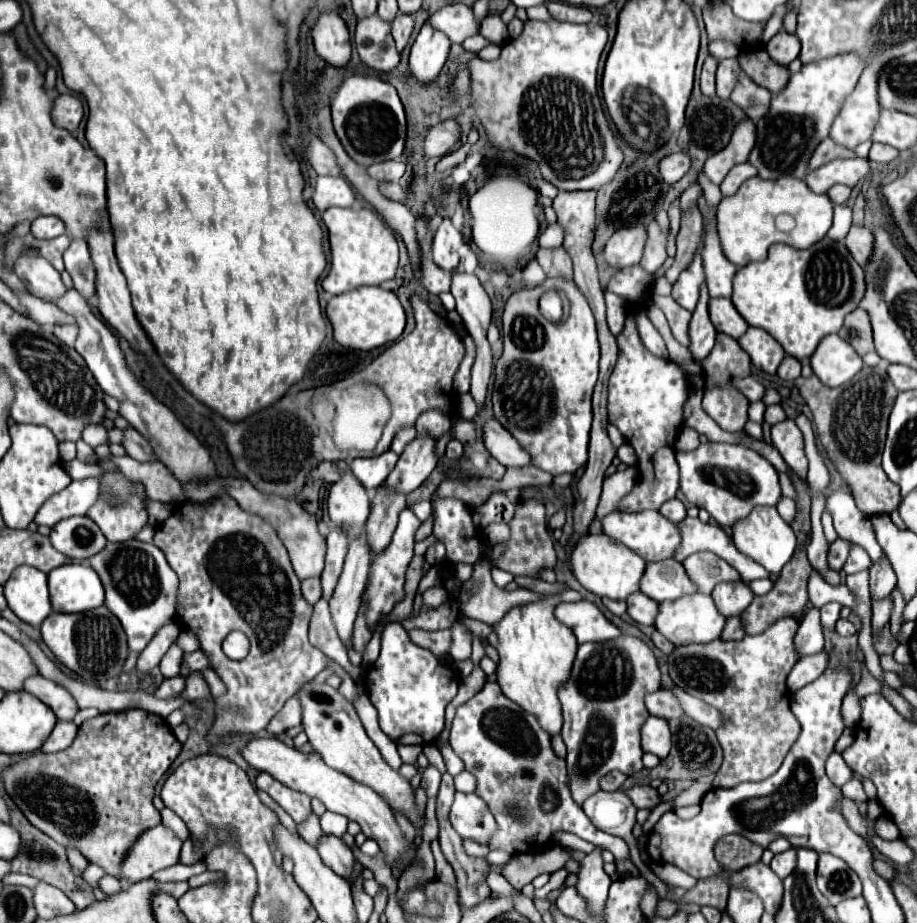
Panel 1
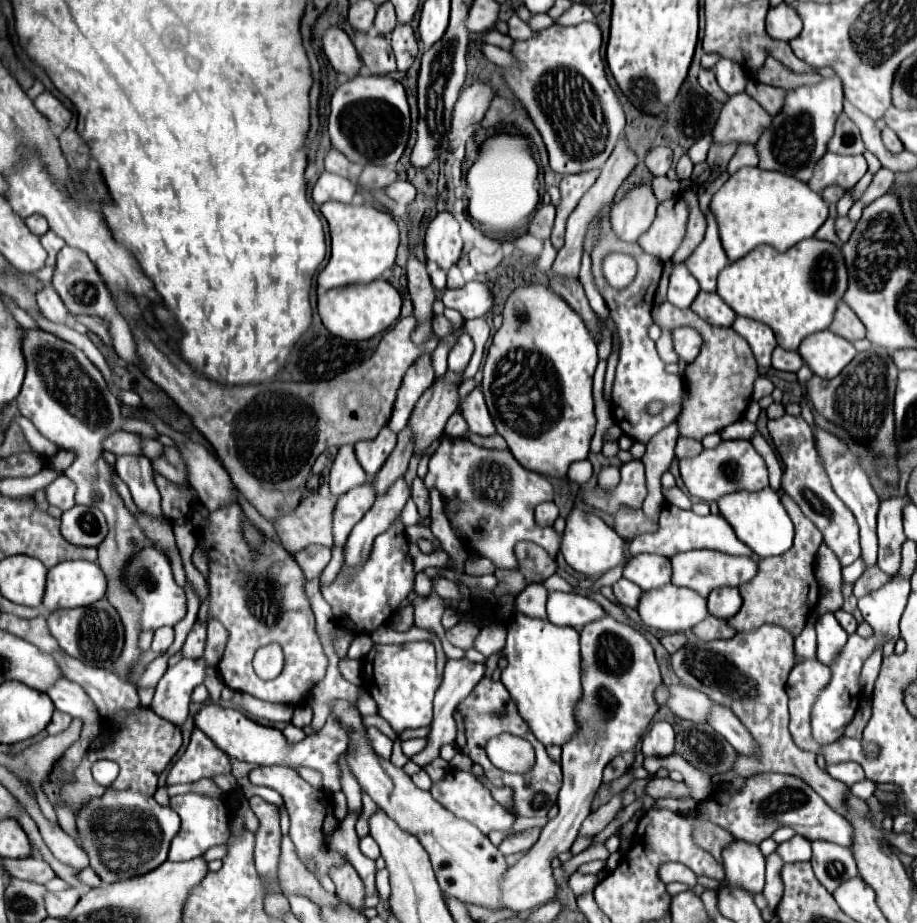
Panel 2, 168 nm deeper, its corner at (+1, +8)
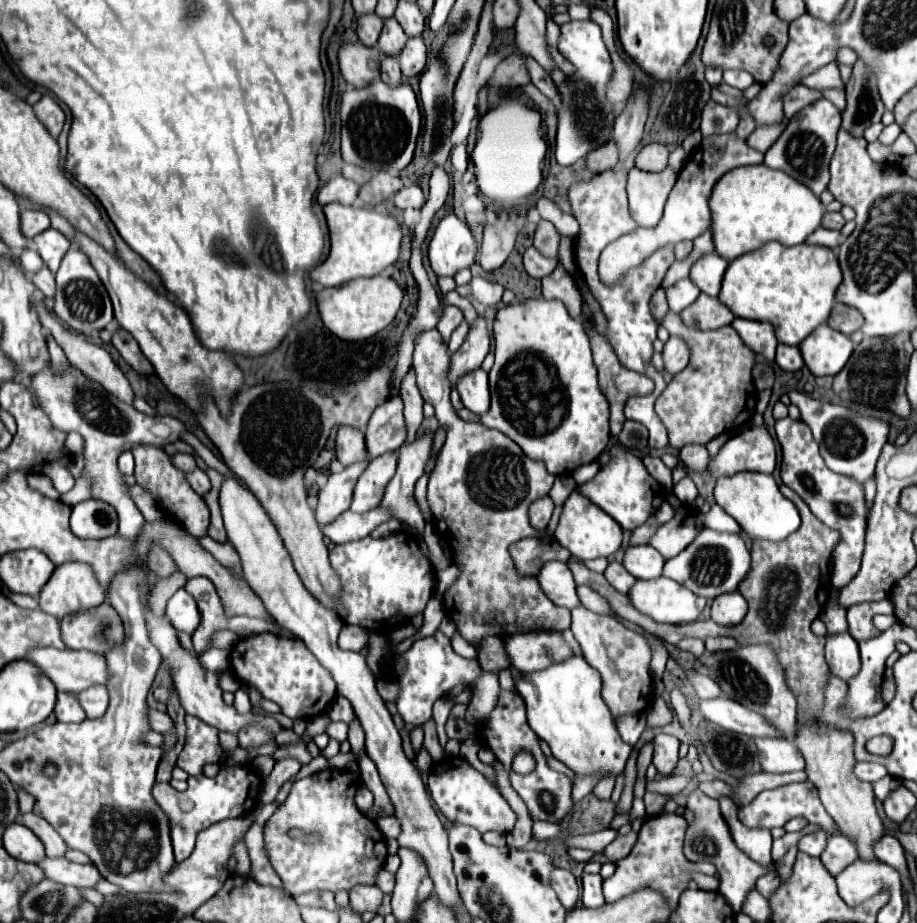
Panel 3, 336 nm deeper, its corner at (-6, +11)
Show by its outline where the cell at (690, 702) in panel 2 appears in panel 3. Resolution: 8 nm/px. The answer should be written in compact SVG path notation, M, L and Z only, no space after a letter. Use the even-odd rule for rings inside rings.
M726 696L702 700L700 712L708 722L718 724L730 732L740 732L746 736L780 736L762 716L748 712L748 708L736 704L734 700L728 700Z

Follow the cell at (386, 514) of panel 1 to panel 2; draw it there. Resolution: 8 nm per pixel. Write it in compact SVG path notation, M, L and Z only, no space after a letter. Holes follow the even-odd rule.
M409 423L407 427L397 435L397 445L393 449L393 453L389 455L389 459L383 463L383 467L379 469L379 473L375 475L375 489L377 495L385 493L389 489L389 485L403 477L409 465L409 459L413 455L413 451L409 451L409 435L405 435L405 431L409 431Z

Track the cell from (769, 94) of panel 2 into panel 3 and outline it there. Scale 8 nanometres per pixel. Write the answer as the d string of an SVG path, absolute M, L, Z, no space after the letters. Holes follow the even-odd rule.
M794 86L792 90L788 90L784 94L784 114L790 120L792 116L796 116L796 112L800 112L800 108L804 108L806 104L812 104L812 100L818 100L822 94L818 90L812 90L808 86Z

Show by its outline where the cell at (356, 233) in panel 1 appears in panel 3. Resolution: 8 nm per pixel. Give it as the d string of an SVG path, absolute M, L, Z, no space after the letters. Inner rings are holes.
M340 202L326 204L324 214L330 228L332 248L328 258L310 272L314 282L320 282L322 286L340 286L354 278L376 276L398 260L402 246L402 226L392 214L382 214L374 208L344 206Z

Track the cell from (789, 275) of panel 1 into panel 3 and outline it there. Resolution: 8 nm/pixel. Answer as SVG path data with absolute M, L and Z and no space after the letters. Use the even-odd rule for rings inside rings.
M766 242L762 248L730 262L718 298L740 318L770 322L778 342L798 346L818 326L826 324L840 284L842 272L834 250L806 242L790 248L780 242Z

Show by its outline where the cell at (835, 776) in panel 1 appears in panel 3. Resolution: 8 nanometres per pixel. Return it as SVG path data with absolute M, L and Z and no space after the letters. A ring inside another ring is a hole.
M858 762L854 766L854 774L856 774L856 778L860 778L864 782L876 782L876 780L884 778L888 772L880 764L874 764L874 762Z

